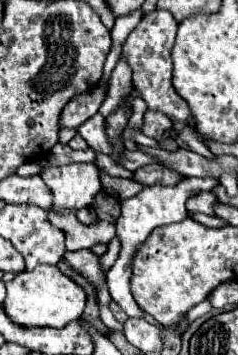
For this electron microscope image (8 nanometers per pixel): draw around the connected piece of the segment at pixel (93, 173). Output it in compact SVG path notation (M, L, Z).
M94 163L47 167L41 177L53 191L53 205L59 209L91 207L95 195L103 189L99 169Z

